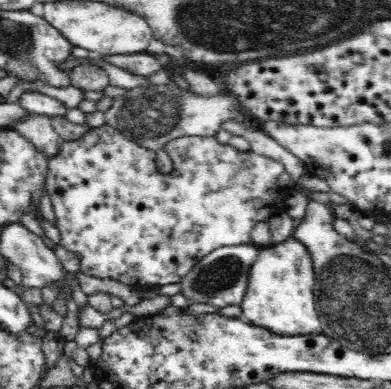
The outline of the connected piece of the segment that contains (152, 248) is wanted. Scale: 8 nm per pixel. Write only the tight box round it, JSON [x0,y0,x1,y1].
[46,125,292,288]

